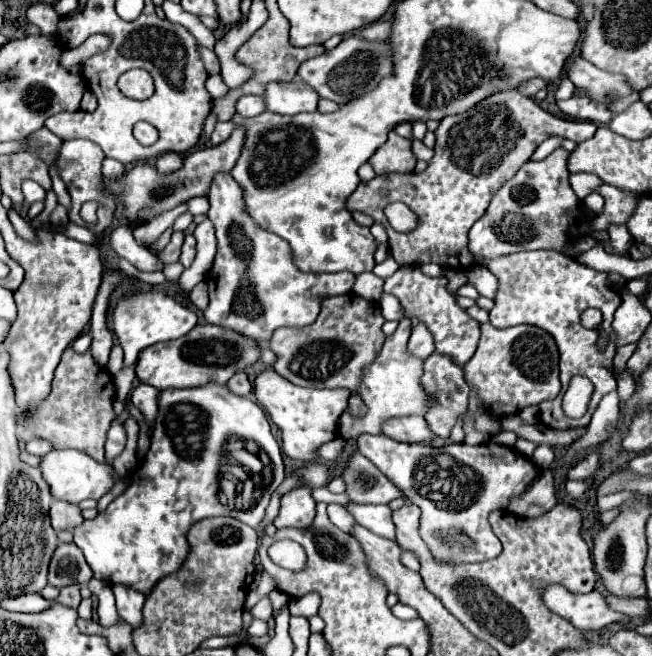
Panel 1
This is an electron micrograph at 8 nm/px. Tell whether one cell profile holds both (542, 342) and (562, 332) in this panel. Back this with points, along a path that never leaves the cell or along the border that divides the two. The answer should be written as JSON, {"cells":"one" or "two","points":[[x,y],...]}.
{"cells":"two","points":[[489,322],[496,329],[509,329],[516,325],[528,324],[540,327],[540,329],[550,333],[559,351],[558,365],[562,393]]}

